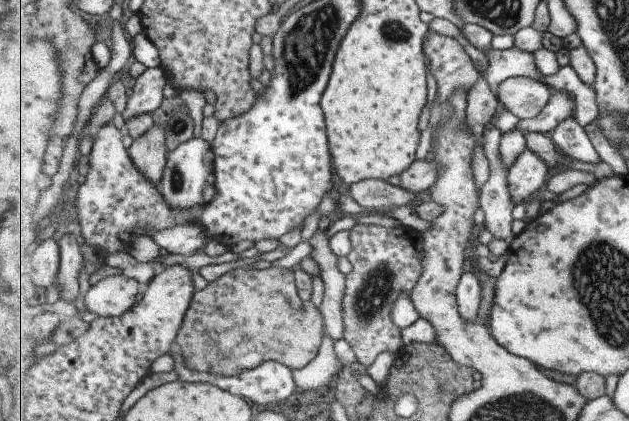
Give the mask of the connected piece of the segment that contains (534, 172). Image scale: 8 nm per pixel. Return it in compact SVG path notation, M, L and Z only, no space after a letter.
M526 148L508 171L508 191L512 193L514 205L522 204L526 197L542 189L542 185L548 181L548 175L550 168L542 161L542 157Z

